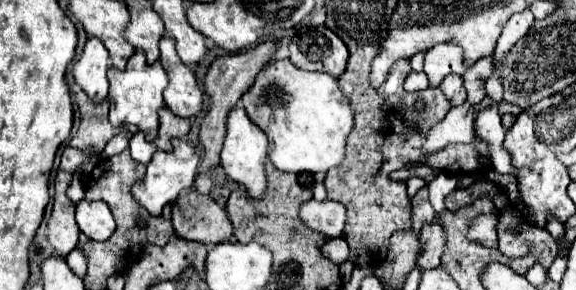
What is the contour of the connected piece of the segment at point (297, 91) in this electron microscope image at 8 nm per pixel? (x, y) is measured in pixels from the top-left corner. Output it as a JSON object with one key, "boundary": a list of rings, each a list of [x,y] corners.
{"boundary":[[[279,59],[273,61],[265,71],[261,71],[261,75],[257,75],[255,83],[247,89],[241,101],[245,105],[249,119],[267,135],[269,159],[277,169],[289,173],[307,171],[317,175],[341,165],[341,159],[345,157],[347,133],[353,129],[353,111],[349,107],[349,101],[345,101],[345,95],[341,95],[337,79],[333,79],[331,75],[309,73],[295,67],[289,59]]]}

